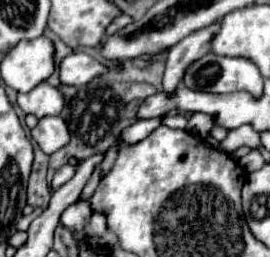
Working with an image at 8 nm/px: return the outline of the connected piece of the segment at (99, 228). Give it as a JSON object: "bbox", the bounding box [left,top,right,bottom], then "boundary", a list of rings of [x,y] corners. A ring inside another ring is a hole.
{"bbox":[88,214,106,236],"boundary":[[[92,214],[88,226],[96,236],[104,236],[106,234],[106,216],[104,214]]]}

